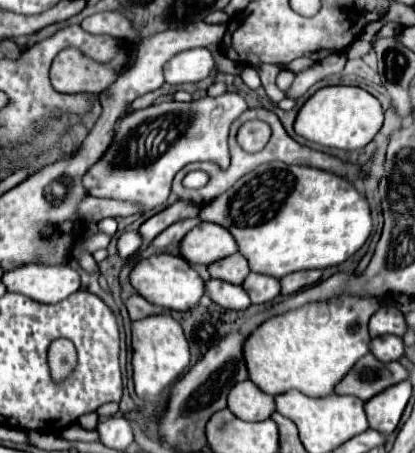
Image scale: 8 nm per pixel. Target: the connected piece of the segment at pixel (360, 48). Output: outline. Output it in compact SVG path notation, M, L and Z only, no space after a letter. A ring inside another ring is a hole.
M357 39L353 45L347 47L347 57L349 57L349 59L361 59L361 57L365 57L367 53L369 53L369 41Z

